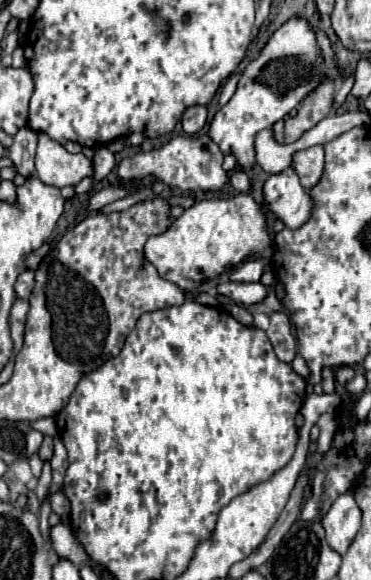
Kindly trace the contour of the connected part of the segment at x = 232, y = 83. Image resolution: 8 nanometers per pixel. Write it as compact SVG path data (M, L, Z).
M232 74L223 84L220 90L219 104L218 108L223 107L227 102L231 99L235 90L237 88L237 84L240 78L240 74Z

